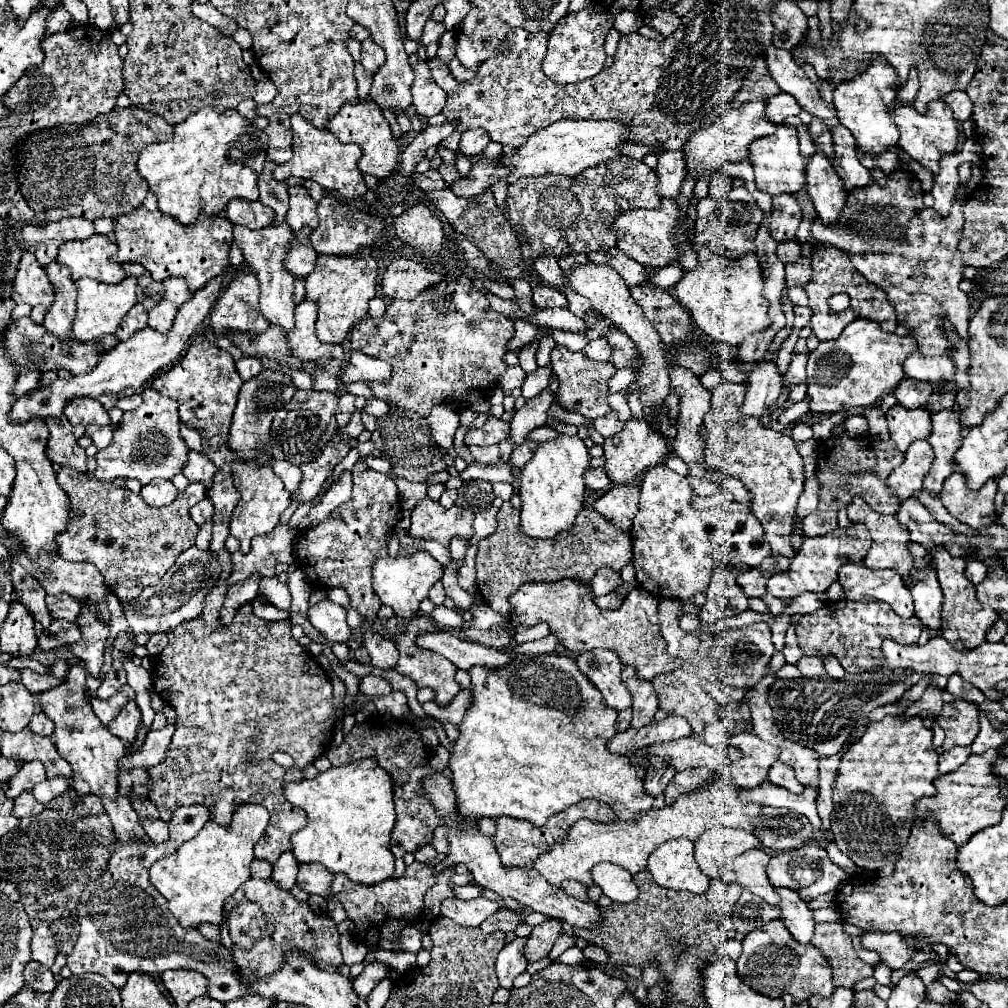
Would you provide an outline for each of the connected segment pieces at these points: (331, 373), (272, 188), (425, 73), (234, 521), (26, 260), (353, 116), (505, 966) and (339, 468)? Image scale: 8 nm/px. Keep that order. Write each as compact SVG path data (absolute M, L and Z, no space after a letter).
M301 301L295 309L295 327L289 331L289 349L297 359L313 361L321 371L315 371L313 389L315 391L337 391L337 381L343 375L345 351L341 345L321 343L315 335L317 305L311 301Z
M267 161L265 163L265 169L263 169L263 175L259 176L258 188L259 188L259 201L263 205L269 205L275 213L277 213L277 219L273 221L273 225L281 225L285 221L285 213L289 209L289 194L288 186L285 182L279 182L273 179L273 171L277 165Z
M425 63L413 65L413 71L415 71L415 83L411 87L413 107L421 117L429 119L431 115L437 115L443 111L445 91L439 85L435 85L431 71Z
M235 461L233 463L235 487L239 491L239 503L231 515L231 535L241 541L241 551L249 551L249 543L253 537L271 531L277 523L281 513L291 505L291 493L283 487L283 481L273 473L271 467L257 467L253 463Z
M23 253L17 275L13 281L13 301L15 303L29 303L29 305L45 305L49 307L53 303L55 289L47 281L45 269L37 263L37 259L31 253Z
M357 101L355 105L343 105L331 121L327 121L327 131L331 131L341 143L359 143L363 147L363 157L359 159L359 171L363 175L373 175L377 179L391 177L397 171L397 159L401 157L401 149L397 141L393 141L393 133L389 129L387 119L381 109L373 101Z
M515 939L513 943L505 945L501 949L501 953L497 955L495 961L495 969L497 969L497 977L499 977L499 987L505 989L513 989L513 979L525 971L527 961L523 957L523 947L525 947L527 939Z
M356 448L350 450L348 455L333 470L333 482L335 482L343 470L351 470L351 467L357 462L359 457Z

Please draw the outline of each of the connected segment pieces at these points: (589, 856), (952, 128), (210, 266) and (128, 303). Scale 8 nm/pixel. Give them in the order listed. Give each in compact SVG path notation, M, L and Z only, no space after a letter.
M717 775L709 785L703 789L679 797L679 801L673 807L663 807L663 809L649 809L647 813L639 815L637 823L595 823L589 819L577 821L567 839L563 843L553 845L553 849L545 855L541 855L535 861L535 869L555 887L561 887L565 879L575 879L585 883L587 887L593 885L591 879L591 869L601 863L609 861L619 865L621 869L629 873L639 873L647 869L647 857L665 841L685 837L689 841L697 841L703 831L713 829L713 827L735 827L735 829L745 829L753 833L753 819L761 813L759 805L743 805L739 801L739 795L735 793L735 785L731 783L729 775Z
M935 101L935 103L931 103L929 111L921 115L911 105L895 103L891 117L893 117L893 121L901 133L899 147L903 151L907 151L917 163L921 163L935 177L939 173L941 157L947 153L955 153L957 143L959 143L959 127L957 127L955 117L951 117L951 109L947 109L947 105L943 101Z
M143 205L133 213L115 221L115 237L119 251L111 257L117 263L139 263L155 281L167 277L183 277L191 291L201 289L209 279L221 275L229 267L229 247L233 243L233 223L225 217L201 215L195 225L181 225L161 211L149 211Z
M127 277L123 283L117 283L117 285L99 283L99 281L93 281L93 279L79 279L77 289L79 289L77 313L75 313L71 335L73 335L73 339L77 339L81 343L89 343L89 341L101 337L101 335L115 333L119 323L123 321L123 317L137 303L135 301L135 289L137 289L135 277Z

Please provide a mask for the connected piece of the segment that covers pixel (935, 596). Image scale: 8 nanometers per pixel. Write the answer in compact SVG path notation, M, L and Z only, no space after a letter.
M933 567L921 569L925 571L925 581L923 585L913 585L911 595L915 601L915 615L919 617L919 621L923 623L923 627L929 629L929 639L941 635L941 603L943 603L943 595L939 589L939 581L937 581L937 573Z

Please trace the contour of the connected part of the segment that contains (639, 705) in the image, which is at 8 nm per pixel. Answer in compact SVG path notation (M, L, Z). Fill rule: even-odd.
M623 667L621 679L633 697L631 727L645 727L647 723L651 723L653 715L657 713L657 697L653 693L653 685L651 685L651 681L643 681L643 679L635 677L633 667Z

